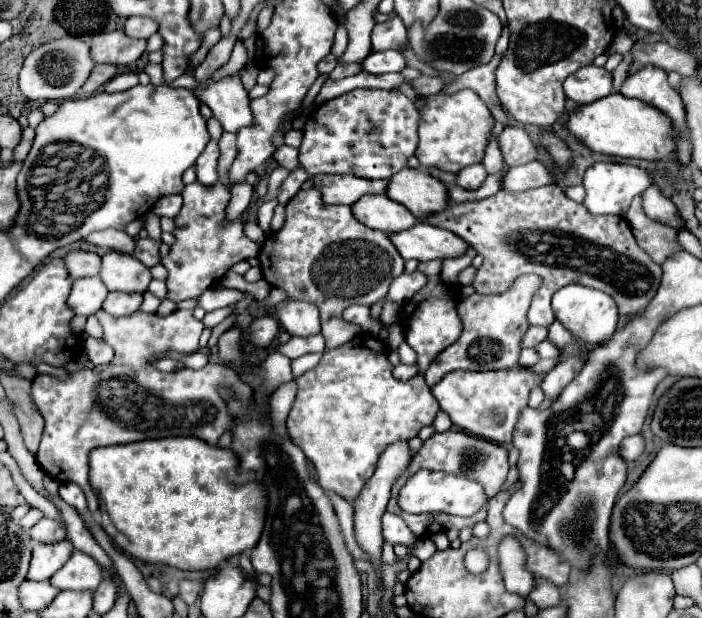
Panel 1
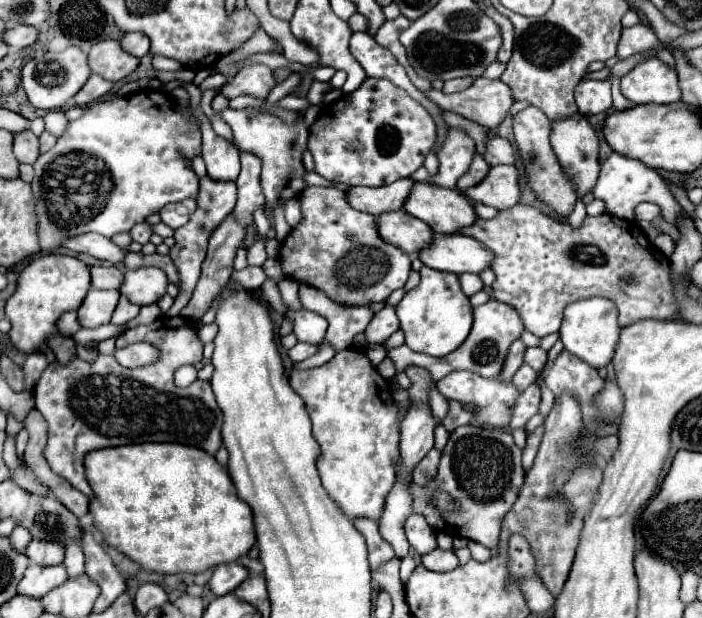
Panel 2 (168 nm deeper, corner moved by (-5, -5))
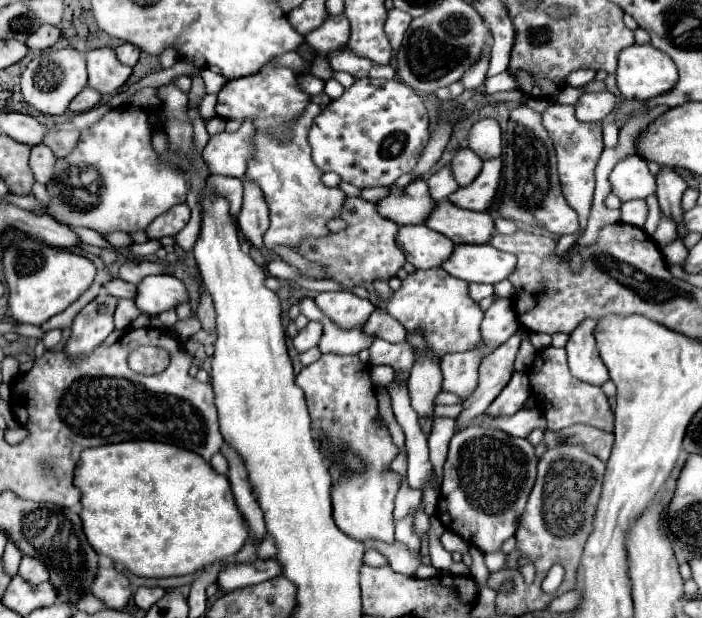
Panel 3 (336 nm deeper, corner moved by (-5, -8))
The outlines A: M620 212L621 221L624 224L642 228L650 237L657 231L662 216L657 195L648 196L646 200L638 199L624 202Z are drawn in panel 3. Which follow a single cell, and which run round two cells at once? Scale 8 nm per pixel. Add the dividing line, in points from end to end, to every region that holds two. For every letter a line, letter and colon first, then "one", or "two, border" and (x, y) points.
A: two, border (646, 200), (647, 215), (642, 227)

